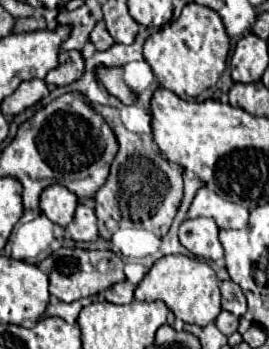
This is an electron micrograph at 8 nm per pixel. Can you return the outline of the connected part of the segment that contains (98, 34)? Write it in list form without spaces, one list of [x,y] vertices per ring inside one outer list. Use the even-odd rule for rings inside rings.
[[[99,21],[95,25],[95,29],[91,31],[91,43],[97,47],[97,51],[105,51],[105,49],[109,49],[115,43],[113,37],[109,35],[107,27],[105,27],[105,21]]]

